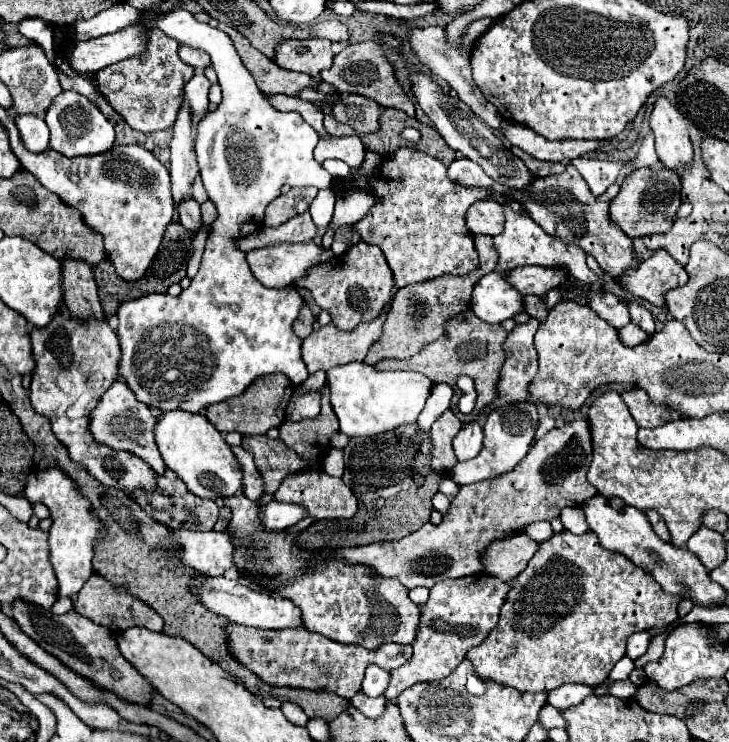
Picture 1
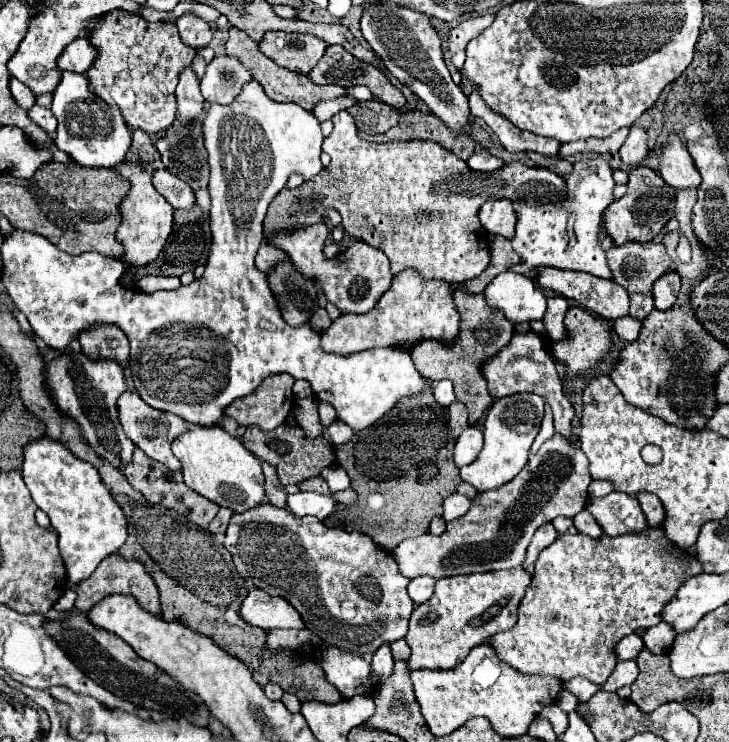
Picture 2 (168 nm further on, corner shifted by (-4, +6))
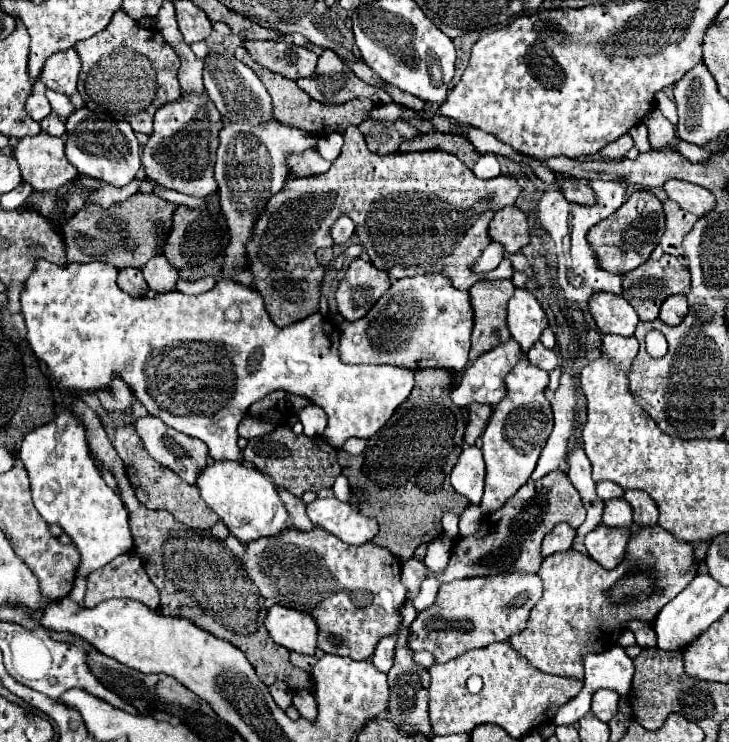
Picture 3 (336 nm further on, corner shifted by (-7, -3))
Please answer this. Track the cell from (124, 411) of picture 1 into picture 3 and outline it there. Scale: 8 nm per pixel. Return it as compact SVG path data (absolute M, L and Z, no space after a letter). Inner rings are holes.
M152 415L142 417L142 419L136 419L134 421L134 427L136 427L138 435L144 439L144 445L146 445L146 451L148 451L150 457L154 457L162 465L170 467L186 483L190 483L190 485L196 483L198 473L208 465L208 447L206 447L206 443L202 443L200 439L194 439L194 437L188 437L184 433L174 431L172 427L164 425L164 421L160 421L160 419L152 417Z

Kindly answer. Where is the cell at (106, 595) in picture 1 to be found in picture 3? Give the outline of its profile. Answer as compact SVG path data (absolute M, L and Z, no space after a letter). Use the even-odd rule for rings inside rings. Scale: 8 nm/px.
M128 551L124 555L118 555L112 563L108 563L108 567L100 569L100 571L92 571L92 575L88 575L88 591L84 597L84 607L96 607L100 601L112 599L112 597L128 597L128 599L136 599L144 605L148 605L150 609L158 609L160 607L160 595L156 585L148 579L142 559L140 555L136 555L136 551Z

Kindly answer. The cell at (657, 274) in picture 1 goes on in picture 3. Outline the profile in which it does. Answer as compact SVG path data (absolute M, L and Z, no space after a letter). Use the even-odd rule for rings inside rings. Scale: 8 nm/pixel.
M672 295L668 297L664 303L662 303L662 309L660 309L660 319L666 323L666 325L680 325L682 319L686 317L688 313L688 305L686 305L686 297L684 295Z

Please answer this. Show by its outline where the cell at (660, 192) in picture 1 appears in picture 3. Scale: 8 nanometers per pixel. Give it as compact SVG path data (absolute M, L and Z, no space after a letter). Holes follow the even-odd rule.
M636 191L612 217L596 223L588 231L588 243L592 251L596 251L596 259L600 267L604 267L604 271L624 275L640 267L650 257L662 233L664 233L662 203L650 191Z

